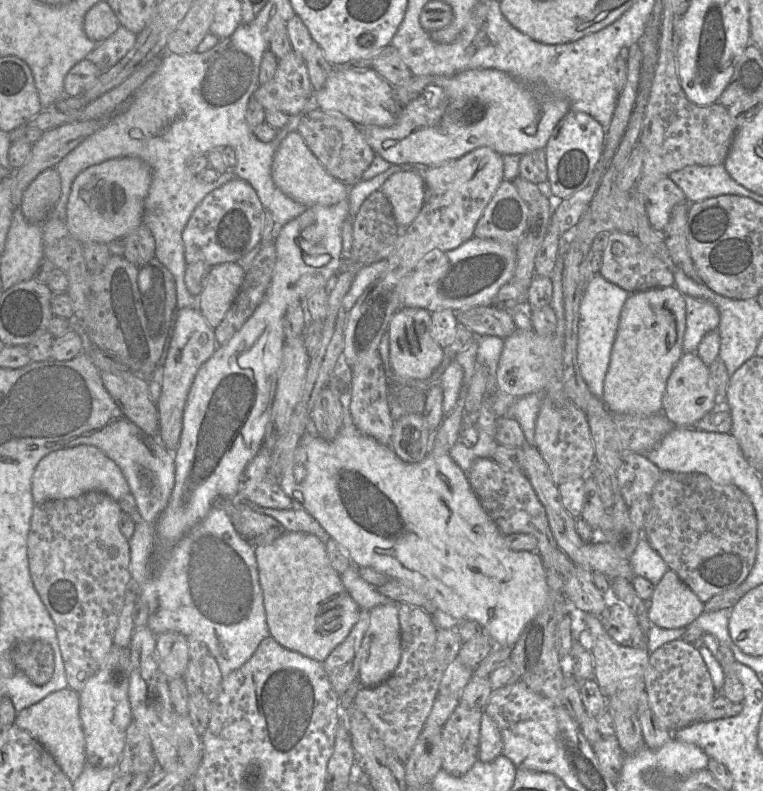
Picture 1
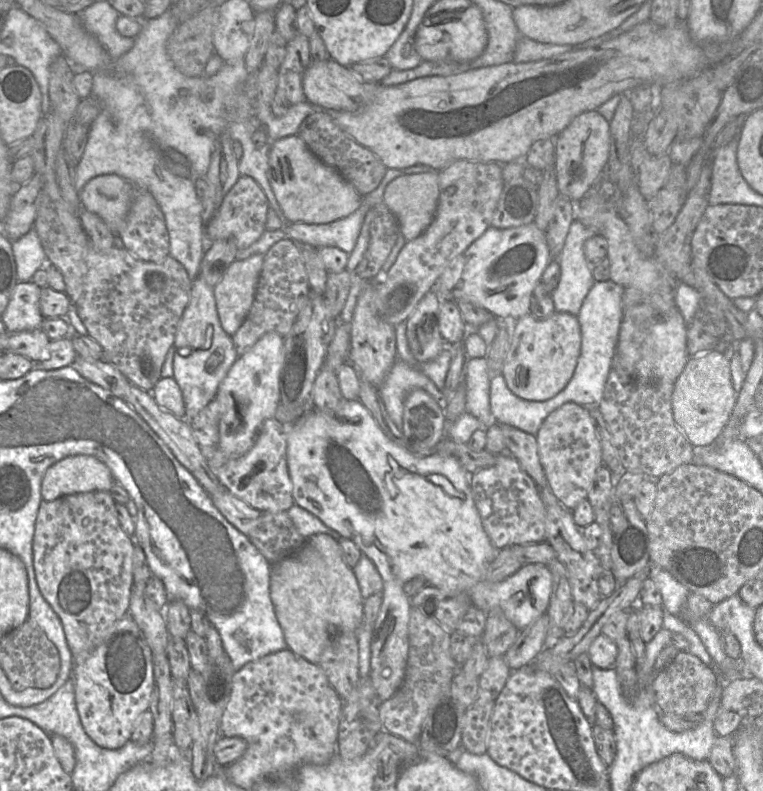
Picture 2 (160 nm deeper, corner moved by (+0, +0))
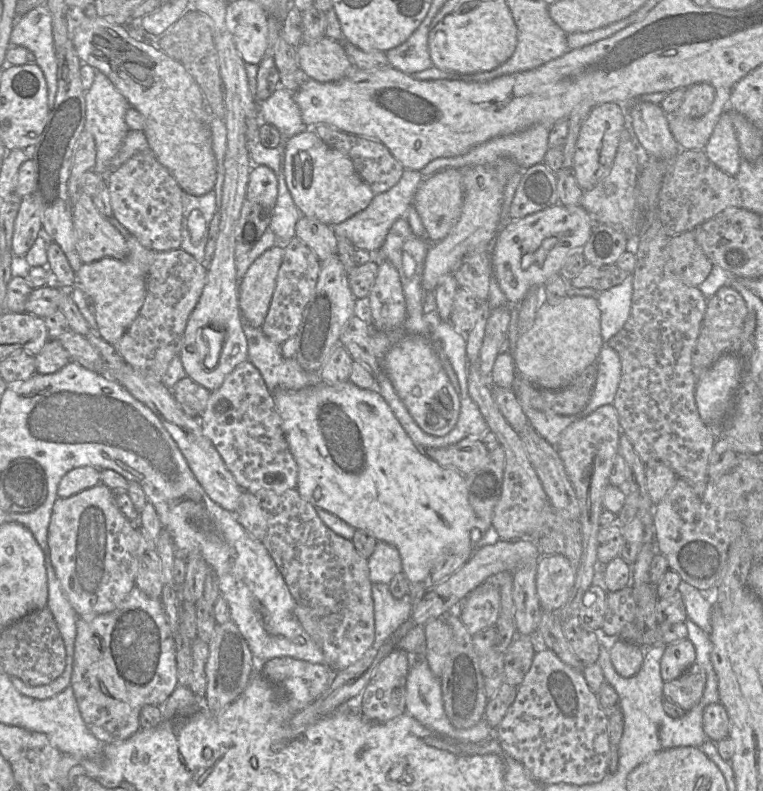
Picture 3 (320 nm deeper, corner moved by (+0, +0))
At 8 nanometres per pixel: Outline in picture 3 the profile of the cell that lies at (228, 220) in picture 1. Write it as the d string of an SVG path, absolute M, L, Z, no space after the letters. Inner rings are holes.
M264 165L254 166L249 174L246 200L273 209L278 195L278 179L274 171Z

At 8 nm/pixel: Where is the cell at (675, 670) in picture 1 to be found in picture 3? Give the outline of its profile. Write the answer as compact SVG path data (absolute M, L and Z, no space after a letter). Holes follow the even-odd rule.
M694 663L680 677L664 683L663 698L689 711L700 702L705 685L705 670Z

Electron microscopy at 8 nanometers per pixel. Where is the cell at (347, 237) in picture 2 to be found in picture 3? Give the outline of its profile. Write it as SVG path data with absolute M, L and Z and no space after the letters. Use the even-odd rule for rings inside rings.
M405 169L399 181L389 190L376 194L365 209L332 226L337 239L347 238L356 249L377 252L383 245L391 226L404 217L413 206L414 195L423 179L424 176L419 171Z

